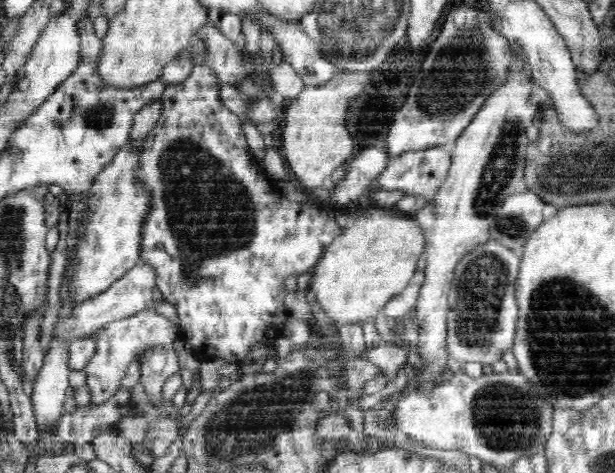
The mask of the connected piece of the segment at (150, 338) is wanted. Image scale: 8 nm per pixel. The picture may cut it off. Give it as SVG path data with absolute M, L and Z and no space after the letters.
M154 309L142 310L134 316L106 324L97 334L96 354L85 368L85 385L91 394L89 404L97 405L110 400L110 397L121 389L122 378L130 364L140 357L143 351L155 346L172 344L180 336L179 325L158 314Z

